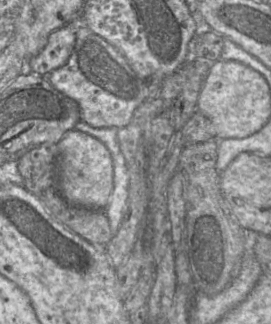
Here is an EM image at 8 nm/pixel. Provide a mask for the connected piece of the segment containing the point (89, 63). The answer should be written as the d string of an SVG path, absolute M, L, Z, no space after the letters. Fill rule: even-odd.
M81 17L74 19L67 26L70 26L76 35L74 48L66 64L47 74L47 80L56 90L77 103L81 121L95 128L119 129L127 126L136 109L147 100L145 81L134 72L124 55L92 32Z

